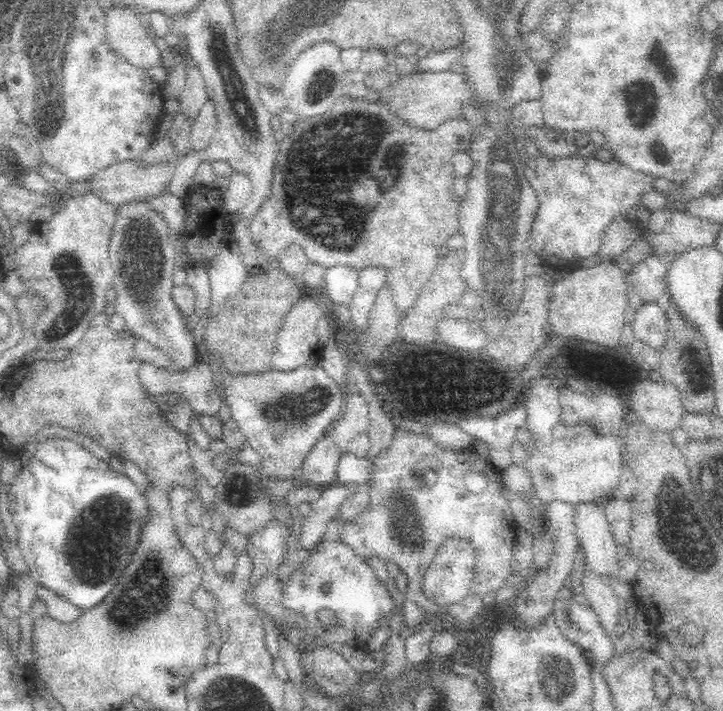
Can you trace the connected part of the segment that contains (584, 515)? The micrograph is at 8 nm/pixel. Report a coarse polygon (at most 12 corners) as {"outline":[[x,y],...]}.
{"outline":[[605,506],[574,508],[580,564],[600,574],[616,570],[616,545]]}

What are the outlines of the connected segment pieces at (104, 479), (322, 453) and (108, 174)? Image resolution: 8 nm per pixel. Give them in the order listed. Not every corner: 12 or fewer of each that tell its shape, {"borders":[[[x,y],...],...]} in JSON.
{"borders":[[[68,438],[5,488],[30,579],[85,611],[152,522],[122,470]],[[327,435],[302,466],[302,484],[322,490],[338,483],[344,454]],[[140,157],[96,170],[86,194],[118,207],[158,194],[174,164]]]}

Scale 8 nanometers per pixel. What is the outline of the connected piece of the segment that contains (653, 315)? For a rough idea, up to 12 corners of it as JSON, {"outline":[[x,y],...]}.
{"outline":[[660,301],[633,309],[632,336],[658,350],[666,338]]}

